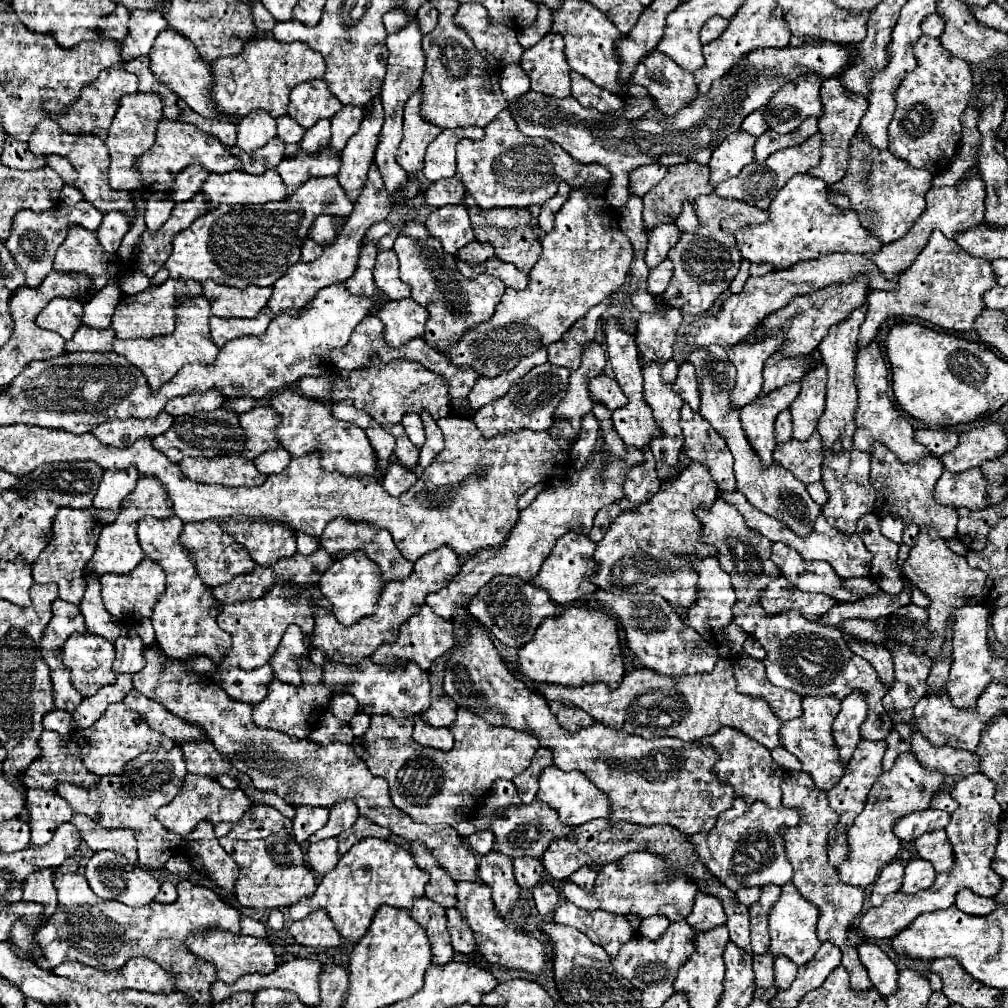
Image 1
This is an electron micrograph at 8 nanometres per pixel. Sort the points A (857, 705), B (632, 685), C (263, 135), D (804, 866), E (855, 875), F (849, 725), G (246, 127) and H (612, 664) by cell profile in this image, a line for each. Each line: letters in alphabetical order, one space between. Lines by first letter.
A F
B
C G
D
E
H

